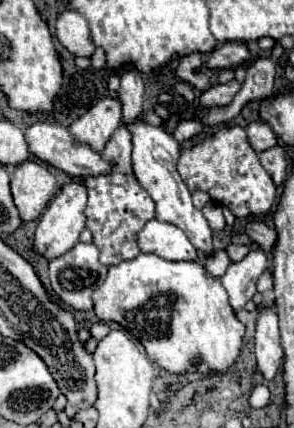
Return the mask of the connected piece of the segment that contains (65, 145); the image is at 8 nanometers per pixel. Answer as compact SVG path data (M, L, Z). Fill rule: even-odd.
M31 123L25 125L25 139L27 139L27 147L33 155L37 155L41 161L59 167L61 171L73 175L73 177L85 177L85 175L101 175L101 173L109 173L111 165L105 163L99 153L91 151L87 145L73 145L73 137L69 135L69 131L65 127L53 125L53 123Z

